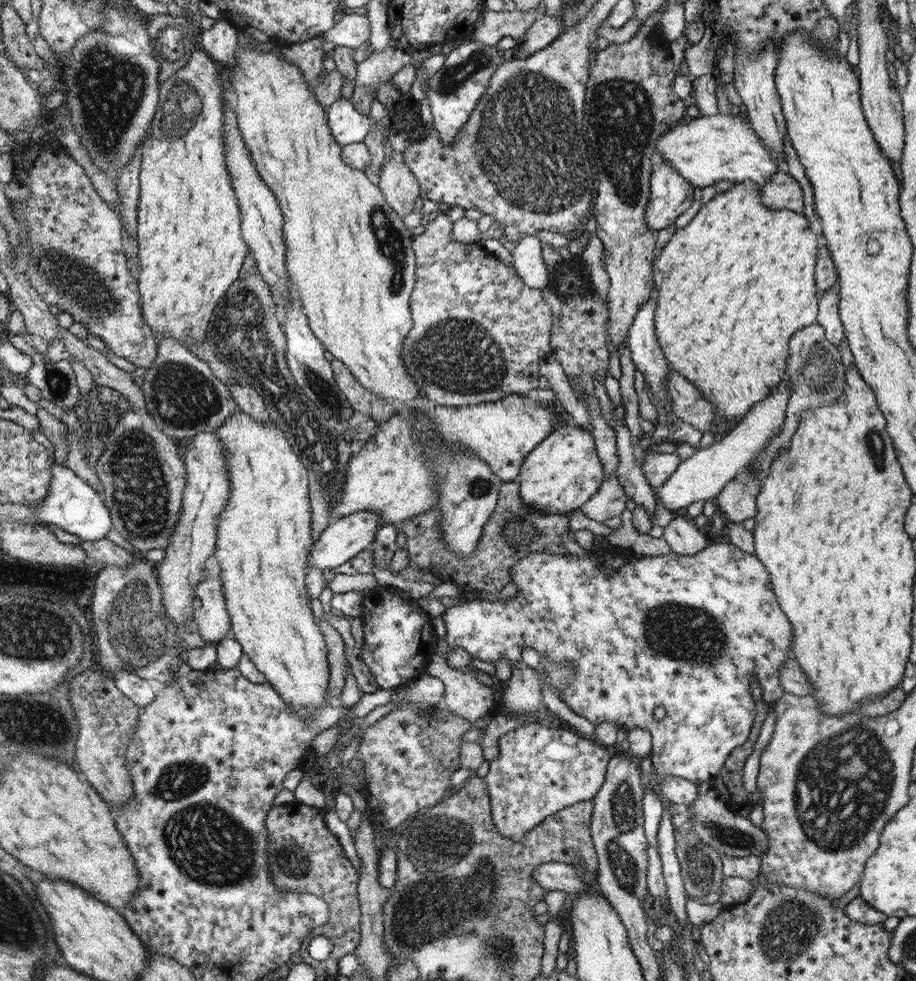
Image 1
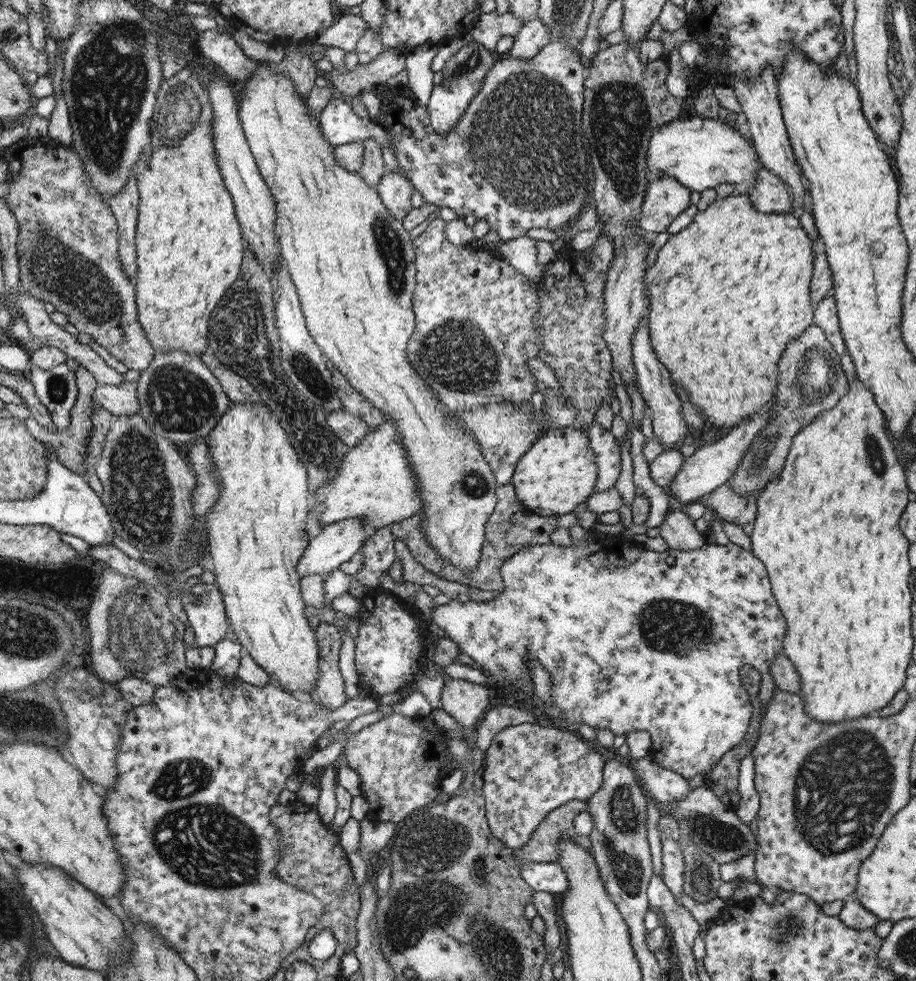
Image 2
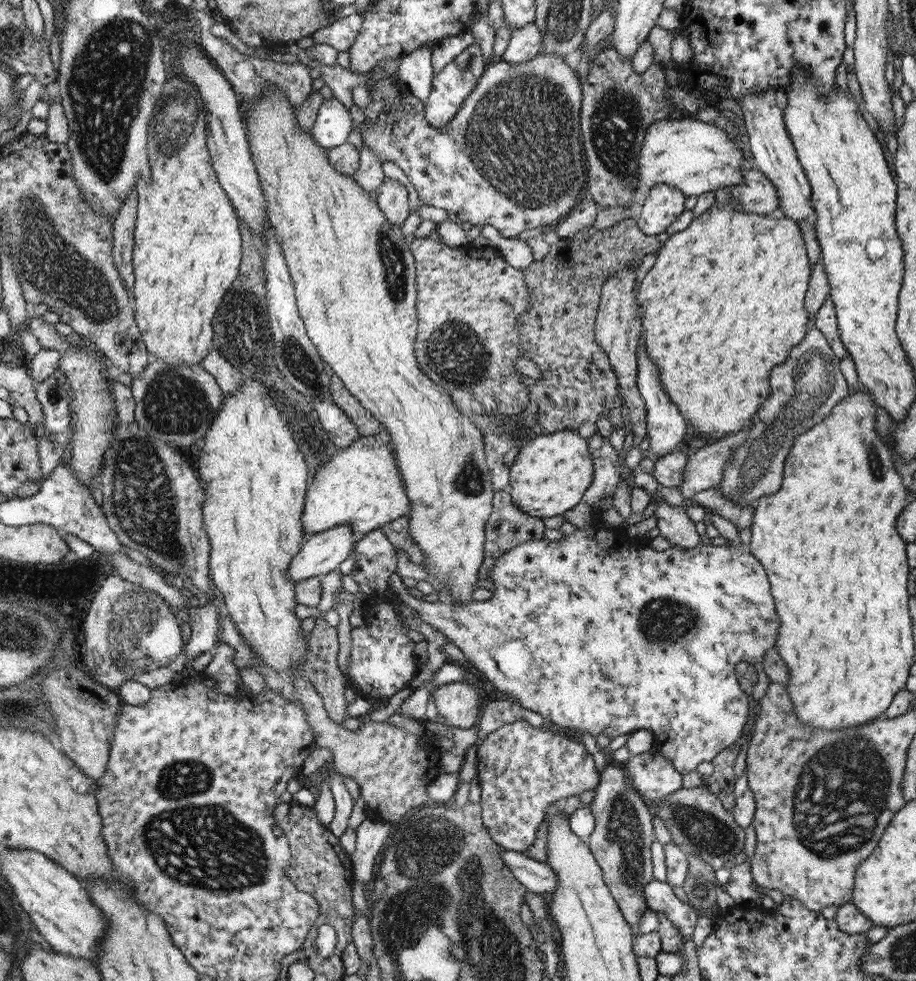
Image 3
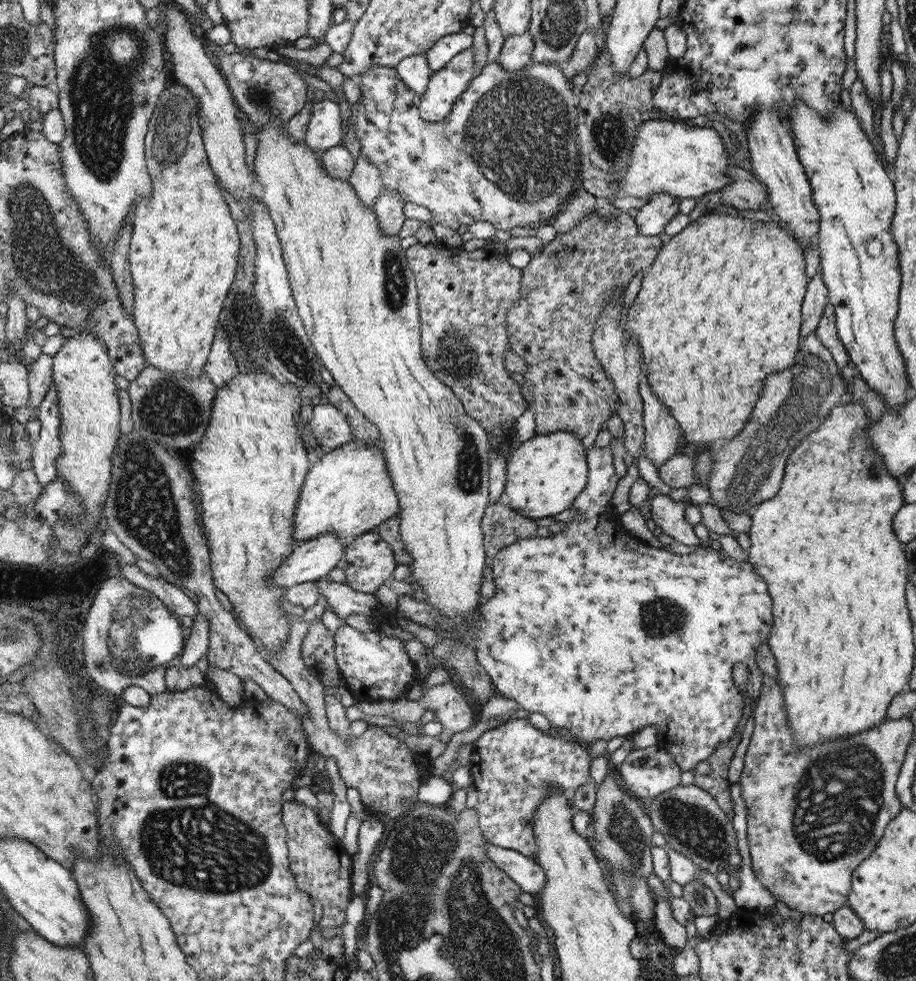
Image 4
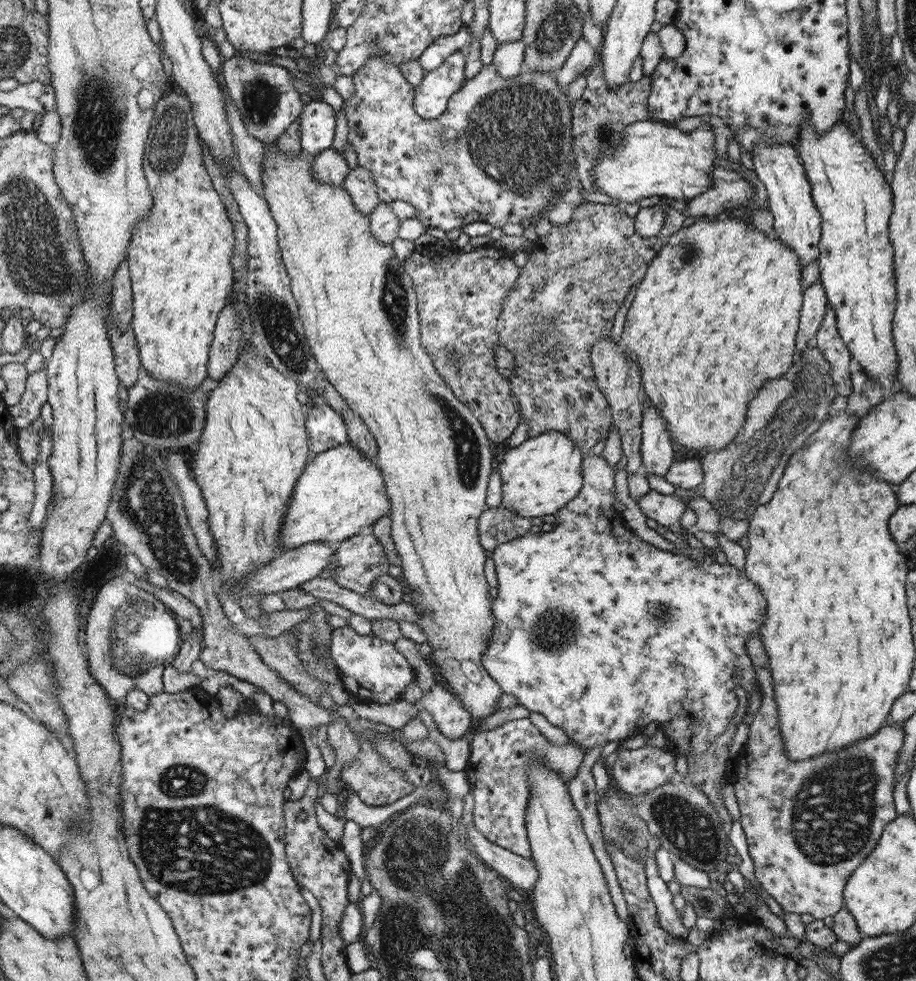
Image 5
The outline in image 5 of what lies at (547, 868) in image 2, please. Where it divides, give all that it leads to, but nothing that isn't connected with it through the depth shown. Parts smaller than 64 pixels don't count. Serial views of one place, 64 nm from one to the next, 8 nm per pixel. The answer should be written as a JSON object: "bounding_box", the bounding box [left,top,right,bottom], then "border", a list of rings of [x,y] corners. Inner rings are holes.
{"bounding_box":[459,792,539,892],"border":[[[468,792],[463,800],[459,824],[466,830],[467,839],[472,845],[471,852],[505,876],[516,888],[529,892],[539,877],[538,869],[533,862],[515,852],[503,849],[484,837],[473,822],[474,795]]]}

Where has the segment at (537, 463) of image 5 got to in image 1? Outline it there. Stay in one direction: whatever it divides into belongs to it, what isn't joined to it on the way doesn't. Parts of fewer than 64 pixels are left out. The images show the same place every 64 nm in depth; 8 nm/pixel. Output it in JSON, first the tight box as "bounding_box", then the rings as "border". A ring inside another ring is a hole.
{"bounding_box":[518,424,605,514],"border":[[[558,424],[554,431],[534,448],[518,471],[520,498],[528,506],[547,513],[566,514],[588,502],[605,479],[604,466],[598,458],[594,438],[583,427]]]}

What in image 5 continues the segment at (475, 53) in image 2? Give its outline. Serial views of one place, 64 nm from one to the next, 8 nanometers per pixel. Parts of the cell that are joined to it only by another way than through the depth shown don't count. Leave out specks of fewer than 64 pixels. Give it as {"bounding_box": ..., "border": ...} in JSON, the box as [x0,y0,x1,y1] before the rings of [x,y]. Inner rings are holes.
{"bounding_box":[412,51,467,120],"border":[[[467,51],[451,54],[436,70],[425,71],[422,83],[413,88],[412,104],[418,115],[426,120],[438,118],[448,99],[465,84]]]}

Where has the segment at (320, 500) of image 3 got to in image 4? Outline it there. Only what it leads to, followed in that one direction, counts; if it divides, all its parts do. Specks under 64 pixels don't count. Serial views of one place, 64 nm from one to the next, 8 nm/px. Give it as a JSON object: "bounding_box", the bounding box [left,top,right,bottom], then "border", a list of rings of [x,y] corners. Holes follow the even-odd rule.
{"bounding_box":[293,440,400,542],"border":[[[364,440],[351,441],[350,443],[328,450],[324,456],[321,456],[313,465],[311,471],[308,470],[305,483],[298,505],[296,505],[296,515],[293,518],[295,522],[295,534],[293,537],[297,542],[312,540],[317,536],[334,531],[340,538],[349,541],[351,538],[358,537],[368,531],[376,530],[383,522],[386,522],[393,516],[400,513],[400,504],[394,492],[393,481],[390,480],[386,460],[384,460],[384,451],[381,444],[379,446],[368,446]]]}

